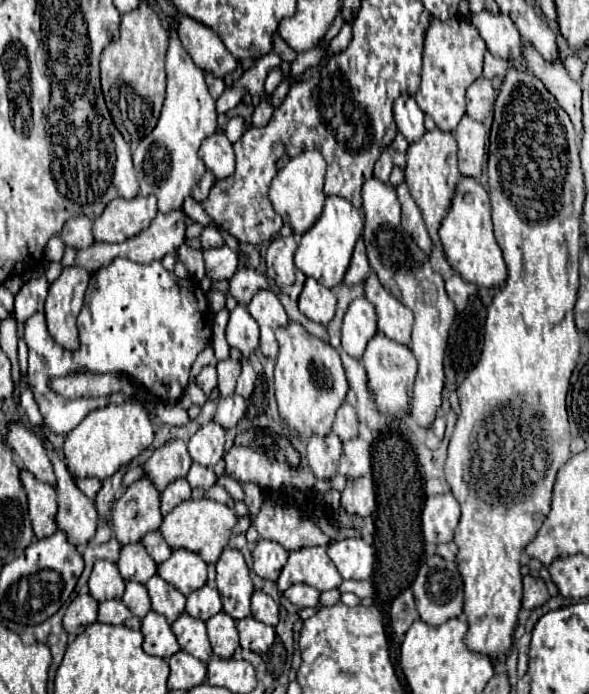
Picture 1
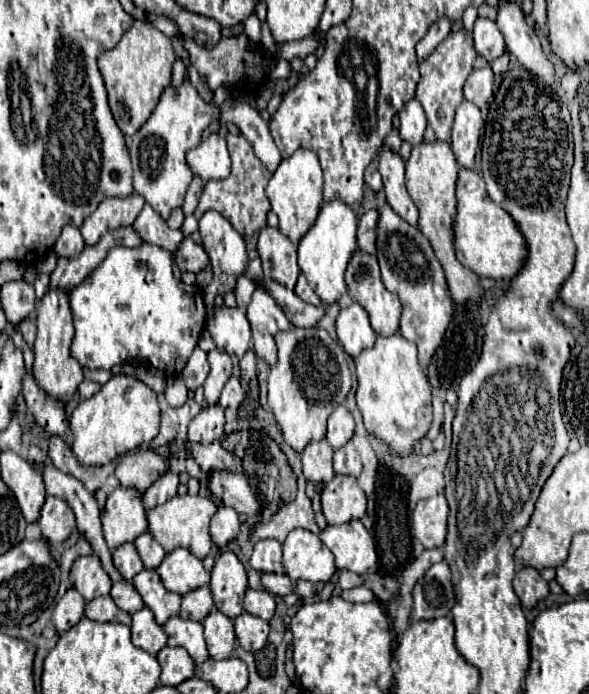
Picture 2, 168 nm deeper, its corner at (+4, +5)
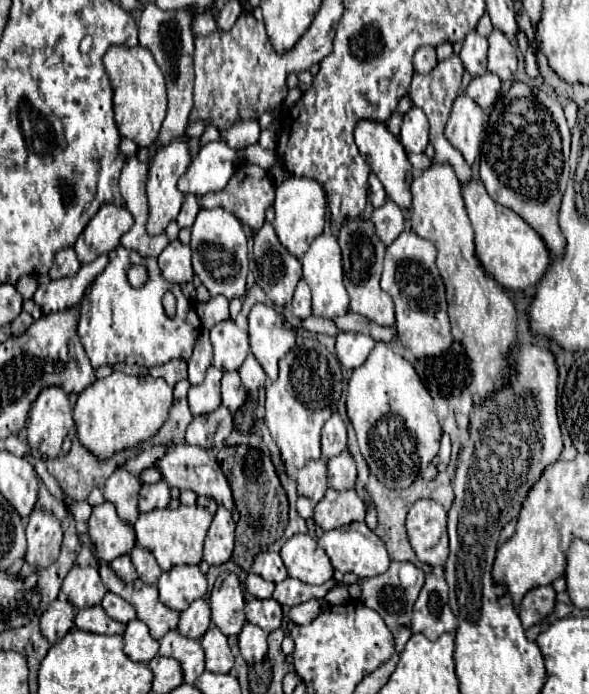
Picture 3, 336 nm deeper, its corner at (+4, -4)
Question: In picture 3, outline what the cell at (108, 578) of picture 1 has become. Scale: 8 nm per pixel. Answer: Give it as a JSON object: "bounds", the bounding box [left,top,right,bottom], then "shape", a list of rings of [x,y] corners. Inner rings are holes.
{"bounds":[61,565,107,609],"shape":[[[79,565],[71,567],[71,571],[67,573],[67,577],[63,581],[61,591],[69,597],[69,601],[77,609],[99,605],[101,599],[107,593],[97,569],[91,567],[91,565],[87,565],[87,567],[79,567]]]}

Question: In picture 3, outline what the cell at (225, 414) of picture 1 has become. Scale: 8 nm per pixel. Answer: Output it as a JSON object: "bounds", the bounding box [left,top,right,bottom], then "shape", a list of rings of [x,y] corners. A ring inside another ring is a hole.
{"bounds":[221,371,245,413],"shape":[[[225,371],[223,381],[221,381],[221,393],[223,393],[223,405],[235,413],[243,403],[245,403],[245,387],[239,379],[237,371]]]}

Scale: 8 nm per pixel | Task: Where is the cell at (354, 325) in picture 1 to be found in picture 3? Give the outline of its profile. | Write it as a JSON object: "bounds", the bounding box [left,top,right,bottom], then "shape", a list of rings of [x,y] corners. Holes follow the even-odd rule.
{"bounds":[335,333,375,371],"shape":[[[339,333],[337,335],[337,343],[335,343],[335,351],[337,357],[341,361],[341,365],[349,371],[361,367],[365,363],[365,359],[369,357],[369,353],[375,347],[375,339],[371,335],[363,335],[363,333]]]}

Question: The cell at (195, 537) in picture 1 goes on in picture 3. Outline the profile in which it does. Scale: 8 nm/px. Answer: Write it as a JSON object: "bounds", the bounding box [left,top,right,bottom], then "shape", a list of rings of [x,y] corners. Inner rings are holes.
{"bounds":[133,505,213,571],"shape":[[[179,505],[177,509],[155,509],[149,513],[141,513],[137,523],[133,525],[135,533],[137,533],[137,545],[149,549],[159,567],[163,571],[169,571],[175,565],[199,565],[203,559],[203,541],[205,535],[209,531],[213,517],[209,515],[207,509],[203,507],[187,507],[187,505]]]}

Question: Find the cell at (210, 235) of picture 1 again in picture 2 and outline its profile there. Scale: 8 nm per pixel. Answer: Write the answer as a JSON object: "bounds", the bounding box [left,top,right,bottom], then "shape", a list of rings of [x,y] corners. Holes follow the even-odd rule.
{"bounds":[199,210,249,306],"shape":[[[207,210],[201,216],[199,232],[201,232],[201,238],[203,238],[203,248],[205,248],[205,252],[209,256],[209,262],[211,262],[211,270],[213,270],[213,280],[203,290],[203,294],[205,294],[205,304],[213,306],[213,300],[215,300],[217,294],[227,294],[227,292],[235,290],[237,278],[247,270],[249,258],[247,258],[247,248],[245,248],[243,236],[217,210]]]}

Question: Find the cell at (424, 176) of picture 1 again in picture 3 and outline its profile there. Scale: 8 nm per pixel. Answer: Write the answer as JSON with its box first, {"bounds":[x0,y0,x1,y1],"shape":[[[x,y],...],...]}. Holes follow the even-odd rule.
{"bounds":[411,161,515,403],"shape":[[[433,161],[425,171],[413,177],[411,193],[413,231],[423,239],[433,241],[433,245],[437,247],[437,267],[447,287],[453,337],[463,343],[471,359],[473,381],[469,389],[473,393],[473,401],[479,403],[487,399],[487,395],[491,395],[511,373],[505,353],[515,343],[515,307],[507,293],[499,289],[499,285],[491,277],[485,275],[475,259],[473,227],[463,203],[461,183],[451,165]]]}

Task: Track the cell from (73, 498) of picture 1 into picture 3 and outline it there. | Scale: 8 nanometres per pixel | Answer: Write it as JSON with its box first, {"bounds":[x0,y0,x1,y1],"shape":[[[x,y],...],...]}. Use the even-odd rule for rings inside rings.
{"bounds":[25,507,63,569],"shape":[[[35,507],[33,513],[29,515],[29,523],[25,531],[27,531],[25,561],[41,569],[49,567],[59,557],[59,549],[63,541],[59,519],[53,513]]]}

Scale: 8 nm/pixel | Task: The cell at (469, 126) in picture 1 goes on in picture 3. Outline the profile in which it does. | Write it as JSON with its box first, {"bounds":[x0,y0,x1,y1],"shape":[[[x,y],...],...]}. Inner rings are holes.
{"bounds":[445,93,485,165],"shape":[[[461,93],[455,101],[455,107],[451,109],[445,137],[455,149],[463,153],[467,165],[473,165],[481,154],[485,135],[484,119],[483,109],[473,99],[467,99],[465,93]]]}

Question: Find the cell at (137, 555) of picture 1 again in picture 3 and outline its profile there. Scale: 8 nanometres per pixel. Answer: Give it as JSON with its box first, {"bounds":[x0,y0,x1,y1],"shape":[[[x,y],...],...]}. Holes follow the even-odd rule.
{"bounds":[109,555,137,581],"shape":[[[121,555],[121,557],[113,559],[113,561],[109,563],[109,567],[111,567],[123,581],[135,581],[135,579],[137,579],[137,571],[135,571],[129,555]]]}

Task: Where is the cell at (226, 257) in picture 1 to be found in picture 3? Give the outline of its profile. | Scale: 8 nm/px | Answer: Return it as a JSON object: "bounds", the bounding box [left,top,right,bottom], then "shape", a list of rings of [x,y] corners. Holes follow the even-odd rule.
{"bounds":[157,239,193,283],"shape":[[[179,239],[171,241],[165,251],[157,257],[163,277],[173,283],[189,283],[193,281],[193,265],[191,265],[191,247],[183,245]]]}

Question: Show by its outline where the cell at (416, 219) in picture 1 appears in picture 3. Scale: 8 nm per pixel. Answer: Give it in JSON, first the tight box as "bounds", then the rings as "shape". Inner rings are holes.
{"bounds":[355,121,411,211],"shape":[[[359,121],[355,127],[355,143],[361,151],[361,157],[367,161],[371,171],[383,183],[387,197],[399,205],[399,209],[407,211],[411,207],[411,163],[407,161],[407,153],[397,137],[393,137],[387,129],[387,123],[373,123],[373,121]]]}

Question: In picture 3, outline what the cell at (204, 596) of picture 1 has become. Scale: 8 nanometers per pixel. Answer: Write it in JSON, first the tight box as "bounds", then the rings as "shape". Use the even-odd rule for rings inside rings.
{"bounds":[177,599,211,639],"shape":[[[197,599],[193,601],[179,619],[179,627],[177,631],[185,637],[193,637],[193,639],[201,639],[205,635],[205,631],[211,625],[211,615],[209,615],[209,603],[205,599]]]}

